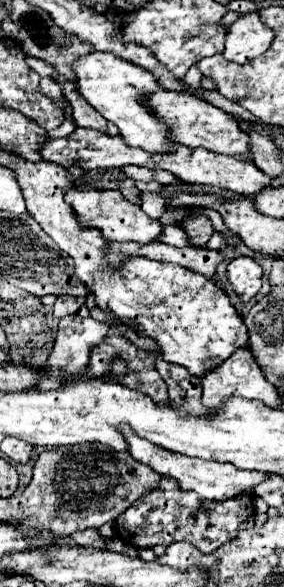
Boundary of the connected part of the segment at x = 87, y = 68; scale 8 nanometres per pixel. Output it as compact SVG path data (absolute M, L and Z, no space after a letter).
M90 51L88 55L76 59L76 63L72 65L72 71L76 75L80 95L102 117L106 117L120 129L124 143L128 143L130 147L140 147L150 153L162 153L174 147L174 143L166 139L166 133L168 133L166 125L156 115L152 115L140 101L140 93L150 93L154 89L160 89L154 75L148 75L148 71L144 71L142 67L130 61L124 61L108 51Z

